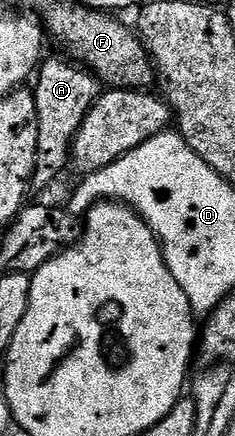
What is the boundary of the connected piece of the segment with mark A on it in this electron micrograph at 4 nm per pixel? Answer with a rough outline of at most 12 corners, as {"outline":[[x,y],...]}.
{"outline":[[50,58],[34,78],[33,191],[69,169],[72,141],[102,93],[87,69]]}

